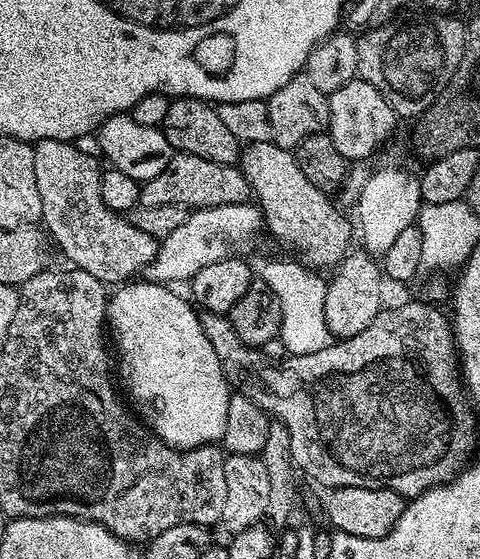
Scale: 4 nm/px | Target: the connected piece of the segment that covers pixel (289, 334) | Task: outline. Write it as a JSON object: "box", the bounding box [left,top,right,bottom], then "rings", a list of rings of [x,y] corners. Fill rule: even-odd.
{"box":[259,259,331,355],"rings":[[[269,259],[262,265],[261,271],[259,267],[260,282],[265,283],[271,289],[271,293],[275,293],[275,297],[281,306],[281,334],[279,343],[286,347],[289,355],[310,355],[311,353],[319,353],[319,349],[329,346],[331,336],[327,329],[327,321],[323,317],[323,301],[325,300],[326,280],[320,279],[320,274],[314,270],[306,269],[298,262],[292,261],[288,263],[285,259]]]}

